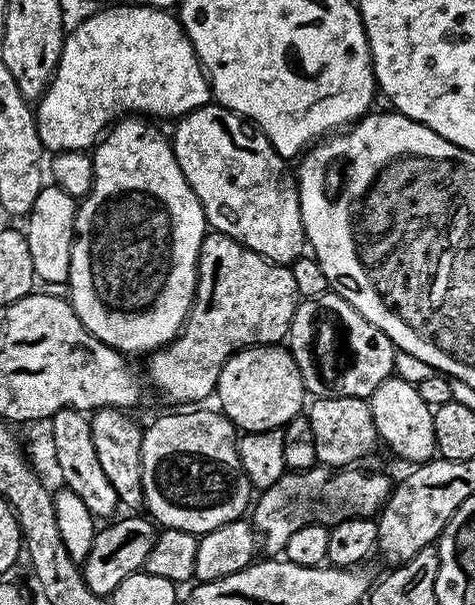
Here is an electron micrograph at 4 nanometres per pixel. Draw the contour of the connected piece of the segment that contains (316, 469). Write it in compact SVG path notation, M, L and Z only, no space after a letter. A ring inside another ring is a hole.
M316 465L308 471L288 471L277 481L277 485L262 492L253 503L253 526L256 532L261 533L262 550L264 547L268 556L278 556L285 549L289 537L310 523L330 525L351 515L374 516L386 503L393 486L392 480L383 475L362 475L355 470L359 469Z

